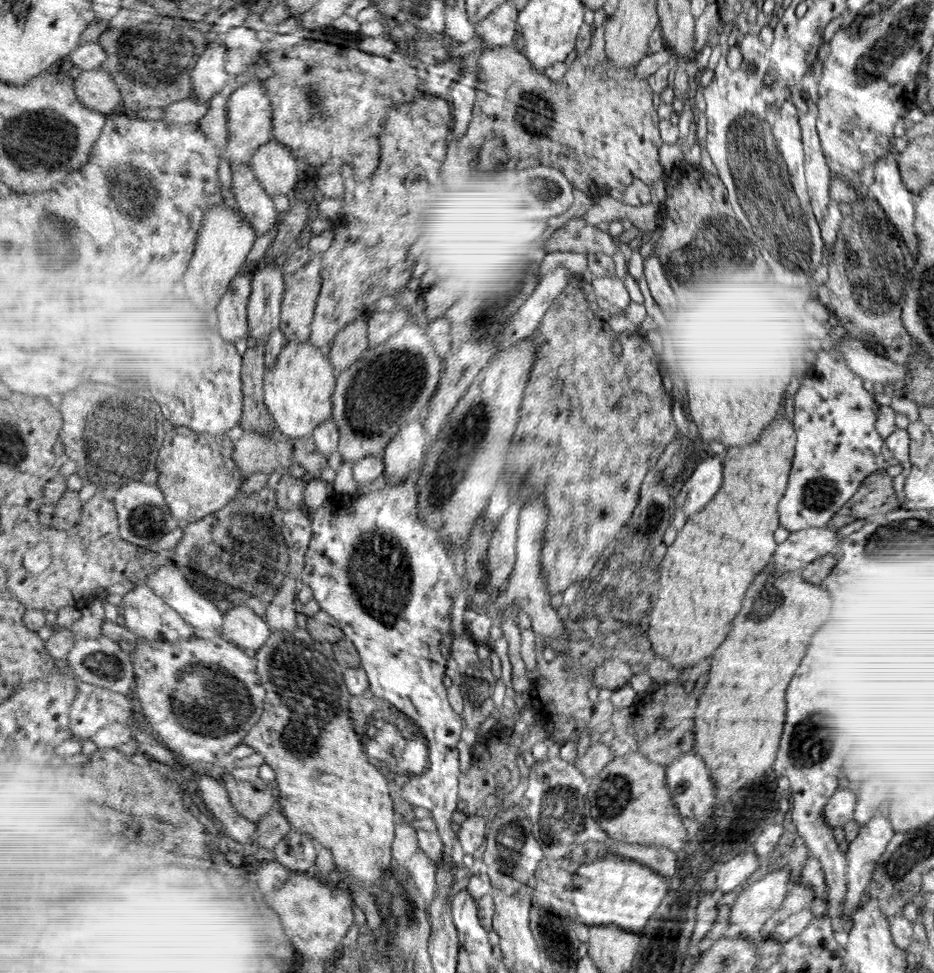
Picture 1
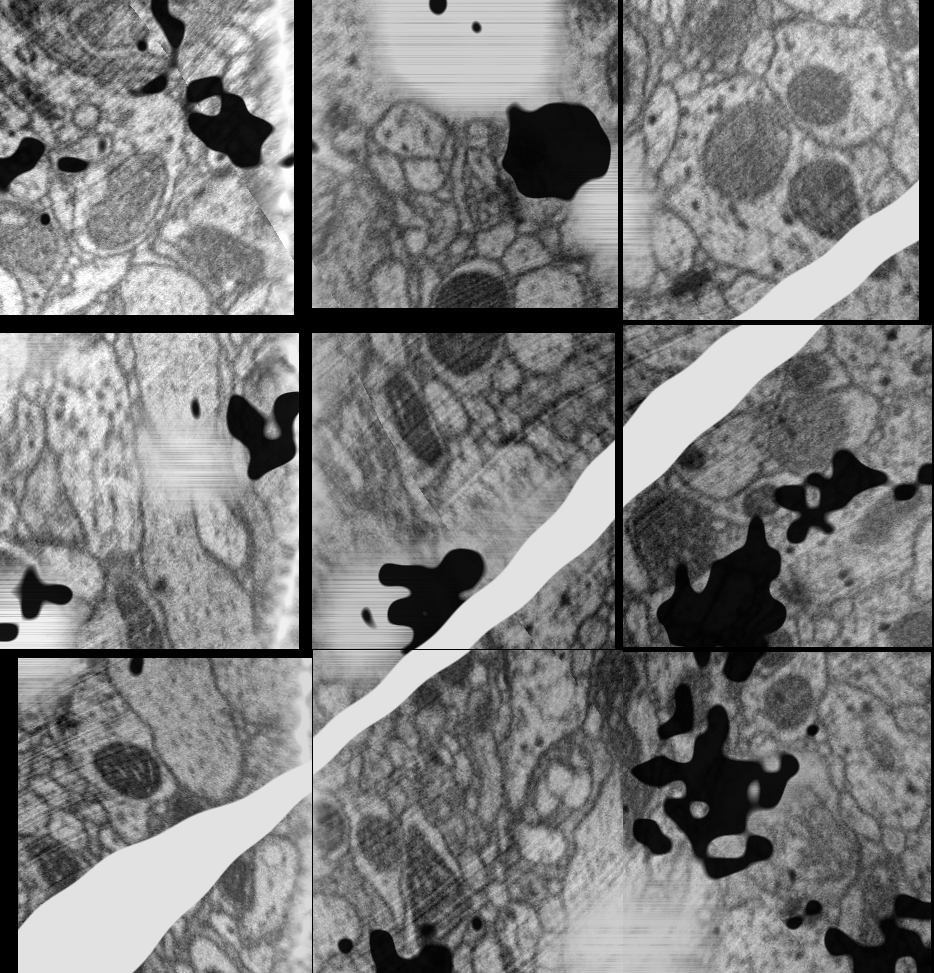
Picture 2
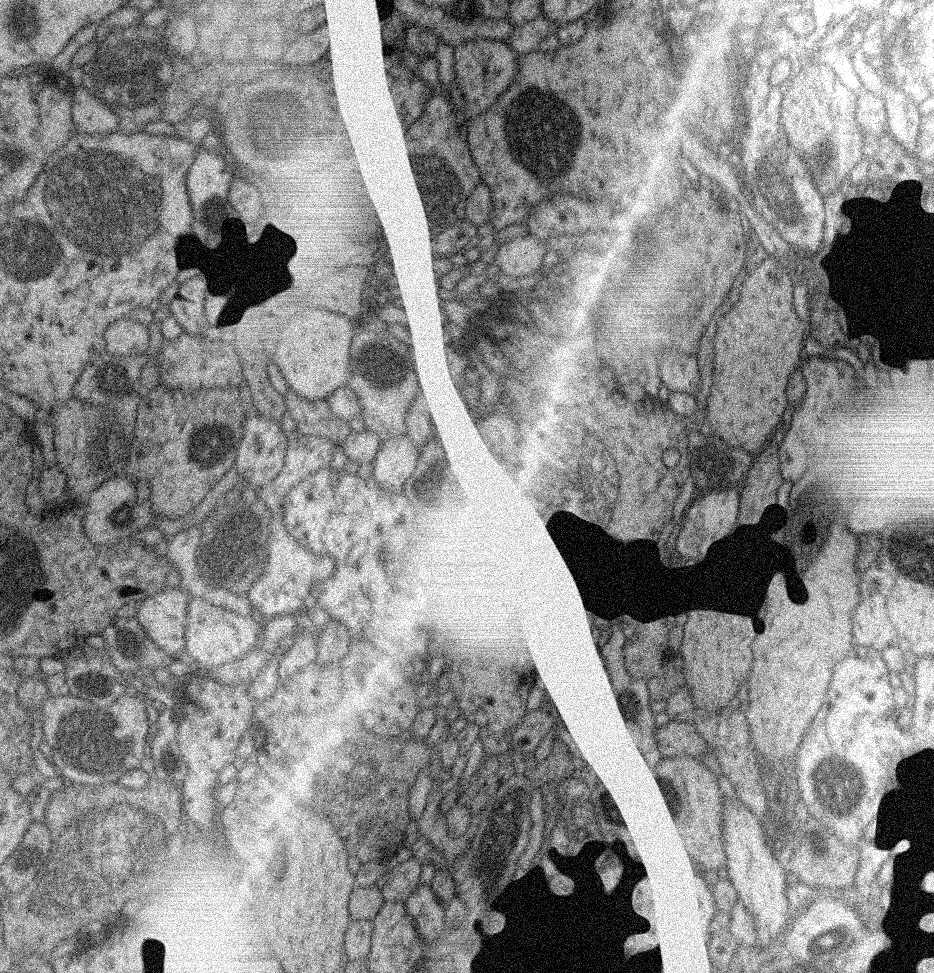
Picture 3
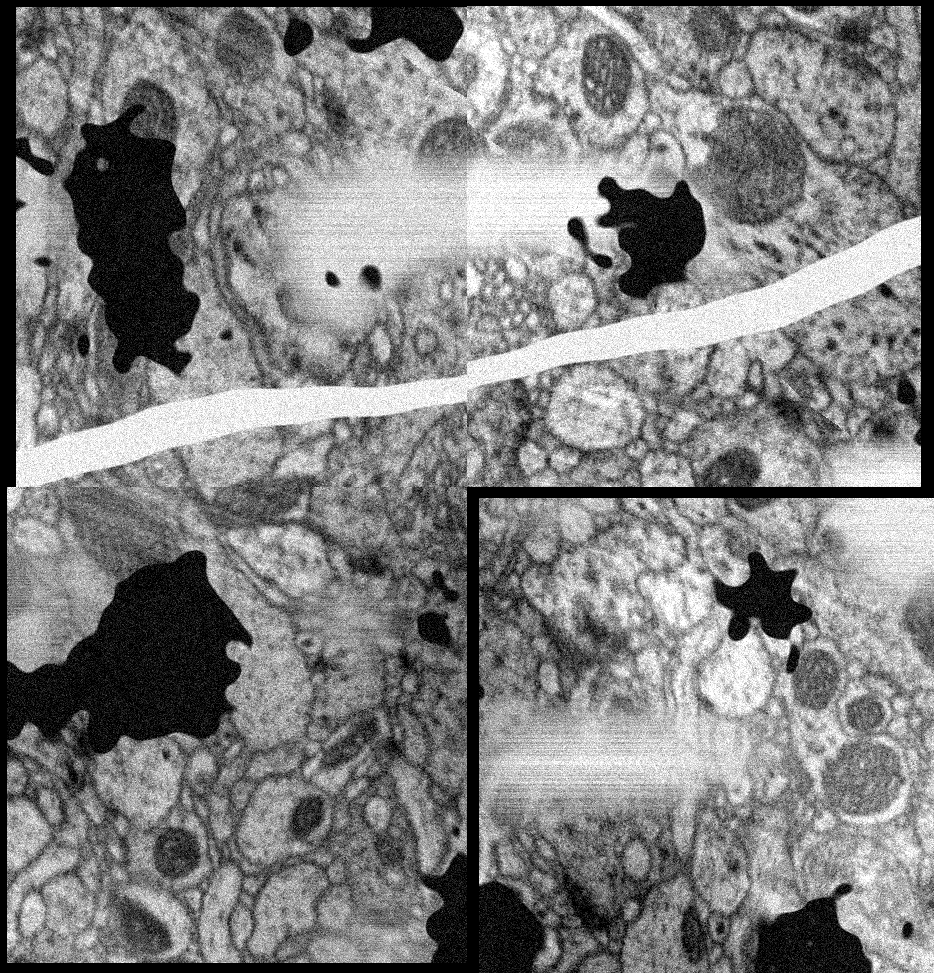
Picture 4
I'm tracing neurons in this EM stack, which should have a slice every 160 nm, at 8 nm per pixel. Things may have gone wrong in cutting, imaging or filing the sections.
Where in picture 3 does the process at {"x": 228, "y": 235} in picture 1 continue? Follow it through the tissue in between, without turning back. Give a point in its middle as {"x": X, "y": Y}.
{"x": 187, "y": 306}

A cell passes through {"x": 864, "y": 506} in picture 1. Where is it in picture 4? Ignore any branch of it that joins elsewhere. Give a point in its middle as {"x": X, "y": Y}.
{"x": 41, "y": 502}

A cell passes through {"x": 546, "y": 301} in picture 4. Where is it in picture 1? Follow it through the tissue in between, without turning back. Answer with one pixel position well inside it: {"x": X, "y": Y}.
{"x": 346, "y": 347}

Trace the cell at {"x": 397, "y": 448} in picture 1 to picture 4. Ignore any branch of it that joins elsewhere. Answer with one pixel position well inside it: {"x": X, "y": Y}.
{"x": 576, "y": 523}

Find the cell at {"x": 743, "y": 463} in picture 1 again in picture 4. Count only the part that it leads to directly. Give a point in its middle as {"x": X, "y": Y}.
{"x": 267, "y": 687}

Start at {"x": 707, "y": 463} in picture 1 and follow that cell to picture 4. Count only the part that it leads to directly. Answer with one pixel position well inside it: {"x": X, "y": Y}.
{"x": 285, "y": 552}

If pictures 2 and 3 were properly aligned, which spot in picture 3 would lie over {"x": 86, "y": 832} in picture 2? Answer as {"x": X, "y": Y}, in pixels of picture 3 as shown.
{"x": 884, "y": 894}

